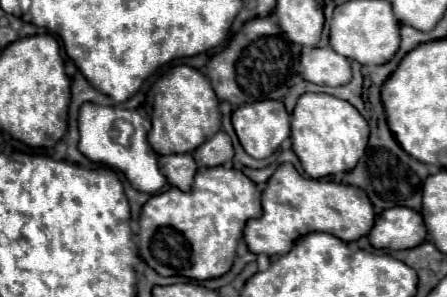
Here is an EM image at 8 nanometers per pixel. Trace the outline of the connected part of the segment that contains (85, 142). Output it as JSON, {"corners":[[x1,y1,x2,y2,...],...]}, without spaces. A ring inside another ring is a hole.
{"corners":[[87,102,87,104,81,106,81,112,79,112,79,134,81,134,79,150,93,162,99,162,99,164,105,164,109,168,121,170,127,176,127,180,133,184,135,190,153,194,153,192,159,192,165,186,165,176,161,174,161,170,157,166,159,156,151,150,151,146,147,141,150,129,150,119,142,115,138,110,125,110,120,106,105,106],[118,120,127,121,134,128,129,146,121,146,121,144,115,142,115,138,117,138,115,122]]}

